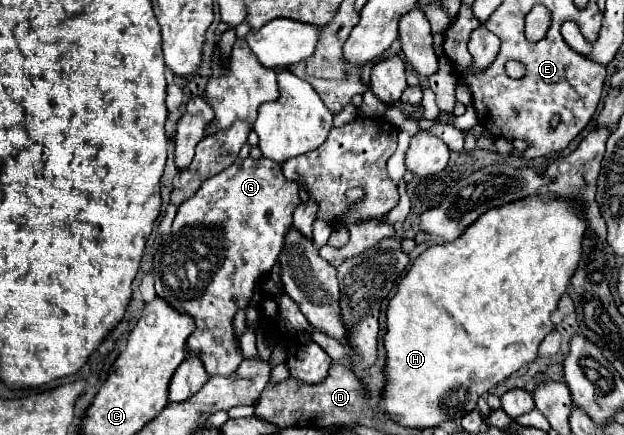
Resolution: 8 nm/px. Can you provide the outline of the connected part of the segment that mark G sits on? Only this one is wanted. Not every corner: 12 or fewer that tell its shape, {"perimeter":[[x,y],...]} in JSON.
{"perimeter":[[238,159],[178,207],[156,295],[232,375],[232,327],[282,251],[298,183]]}

